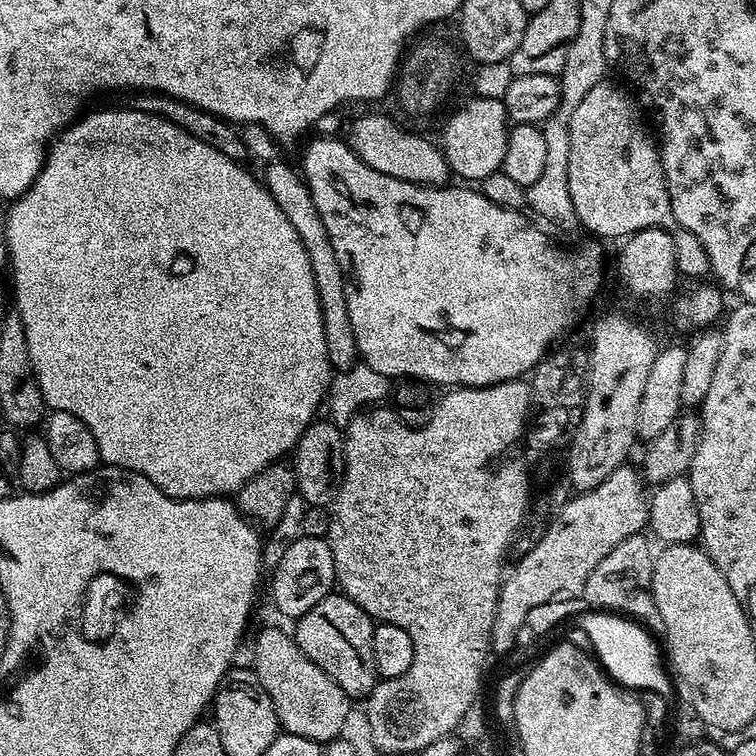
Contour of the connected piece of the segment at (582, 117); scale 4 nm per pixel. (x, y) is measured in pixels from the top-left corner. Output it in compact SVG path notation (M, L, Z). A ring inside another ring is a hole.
M601 82L594 86L594 90L590 90L590 94L586 94L582 102L578 102L568 123L570 202L574 206L581 229L584 227L596 236L627 238L634 232L667 225L672 220L672 207L664 167L660 161L660 150L653 133L648 133L643 122L639 120L641 109L637 101L633 97L632 101L622 89L608 83Z

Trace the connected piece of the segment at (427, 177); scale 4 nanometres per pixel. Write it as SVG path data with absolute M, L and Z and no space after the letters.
M383 111L368 112L360 116L348 128L346 143L374 170L382 174L390 174L399 180L405 180L411 184L426 184L429 186L444 186L449 183L450 169L444 150L439 143L427 140L420 136L419 131L409 130L401 124L395 124Z

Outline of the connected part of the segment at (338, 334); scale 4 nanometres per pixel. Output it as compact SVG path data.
M276 160L273 164L265 166L262 183L268 189L270 198L278 202L278 210L282 210L286 218L290 218L290 226L298 230L298 238L302 238L306 258L310 258L310 274L314 274L314 286L318 290L322 310L322 326L326 330L326 358L337 373L348 371L360 360L360 351L354 338L354 326L350 326L344 275L342 266L338 263L338 254L334 254L334 246L330 243L330 234L326 234L322 218L318 218L318 206L314 206L314 198L310 194L308 183L297 169L295 172L284 160Z

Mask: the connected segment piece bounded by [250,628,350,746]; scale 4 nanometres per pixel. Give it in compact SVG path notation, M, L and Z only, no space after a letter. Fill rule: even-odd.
M280 628L262 629L252 644L250 667L256 673L262 690L270 694L270 702L274 702L276 717L283 731L298 734L298 738L310 738L321 746L328 744L344 732L343 728L348 724L350 697L344 693L342 686L338 686L338 682L334 682L334 678L330 678L330 674L326 674L326 670L322 670L322 666L310 662L310 658L302 654L302 650L289 633L287 636Z

